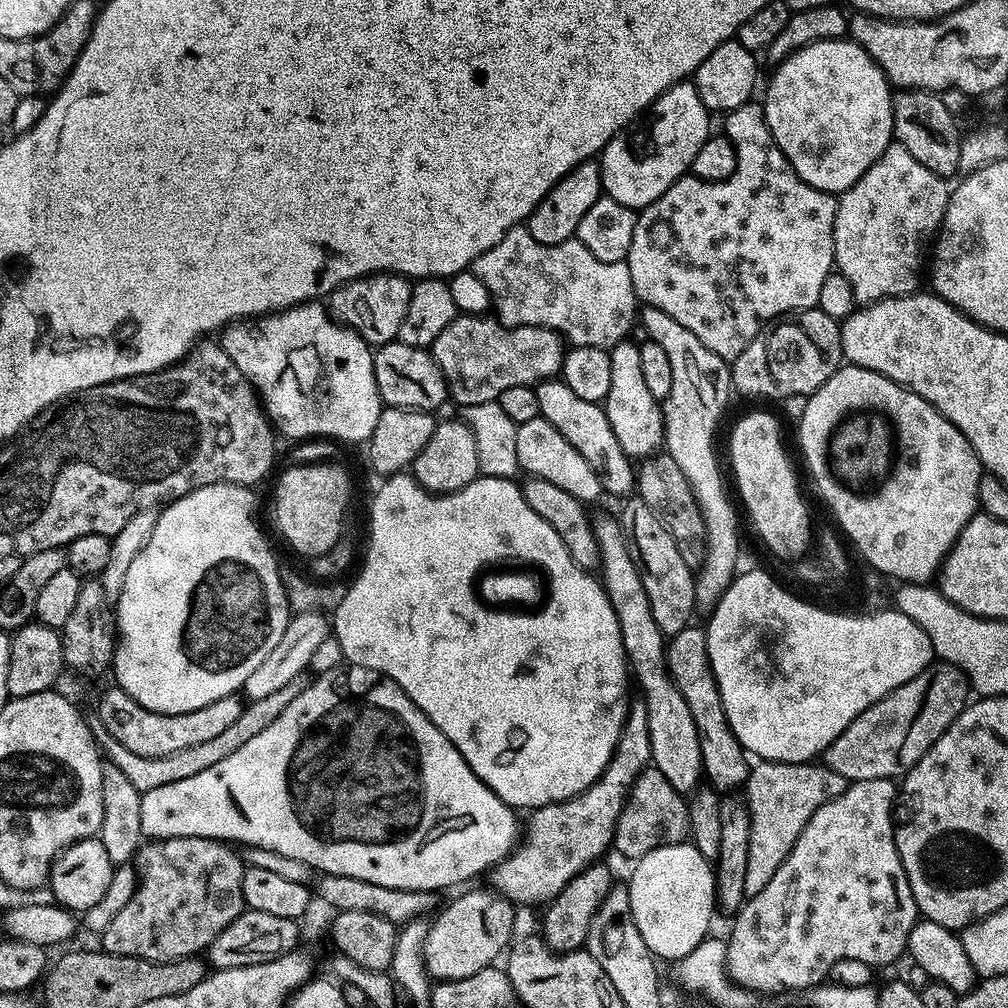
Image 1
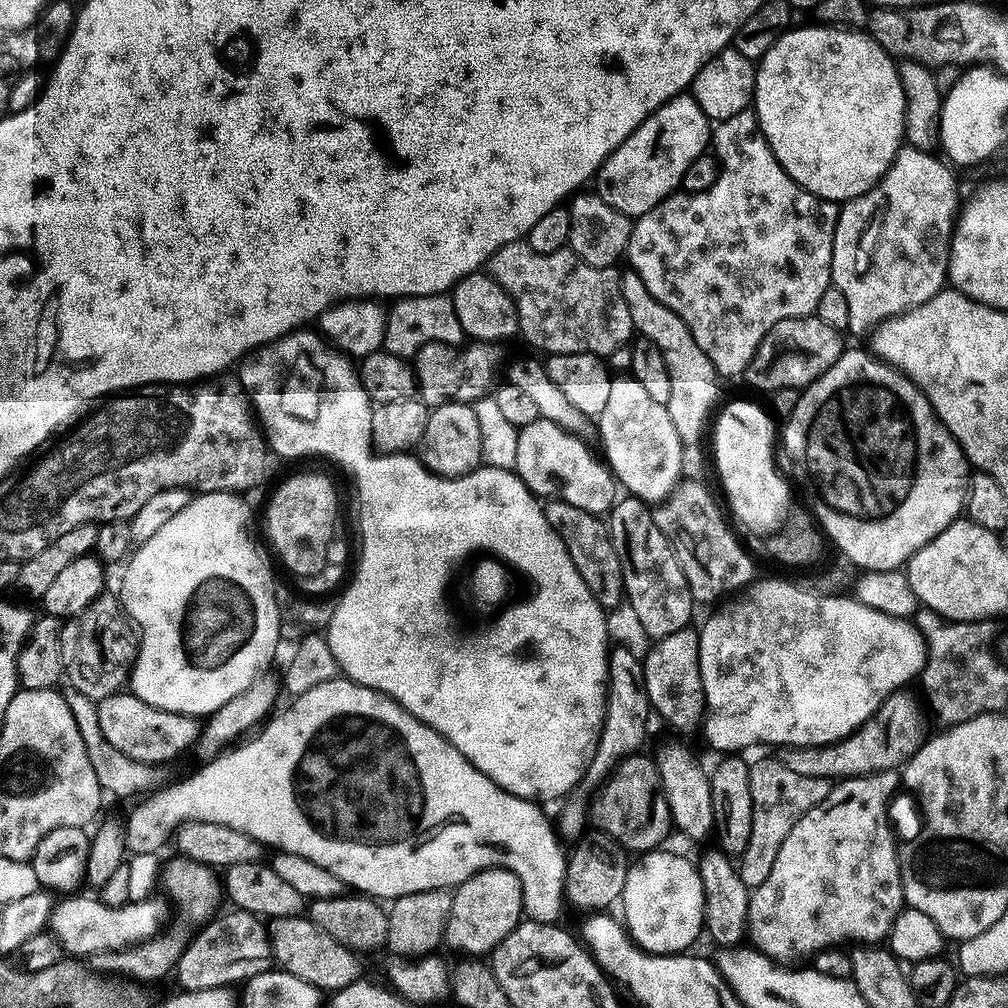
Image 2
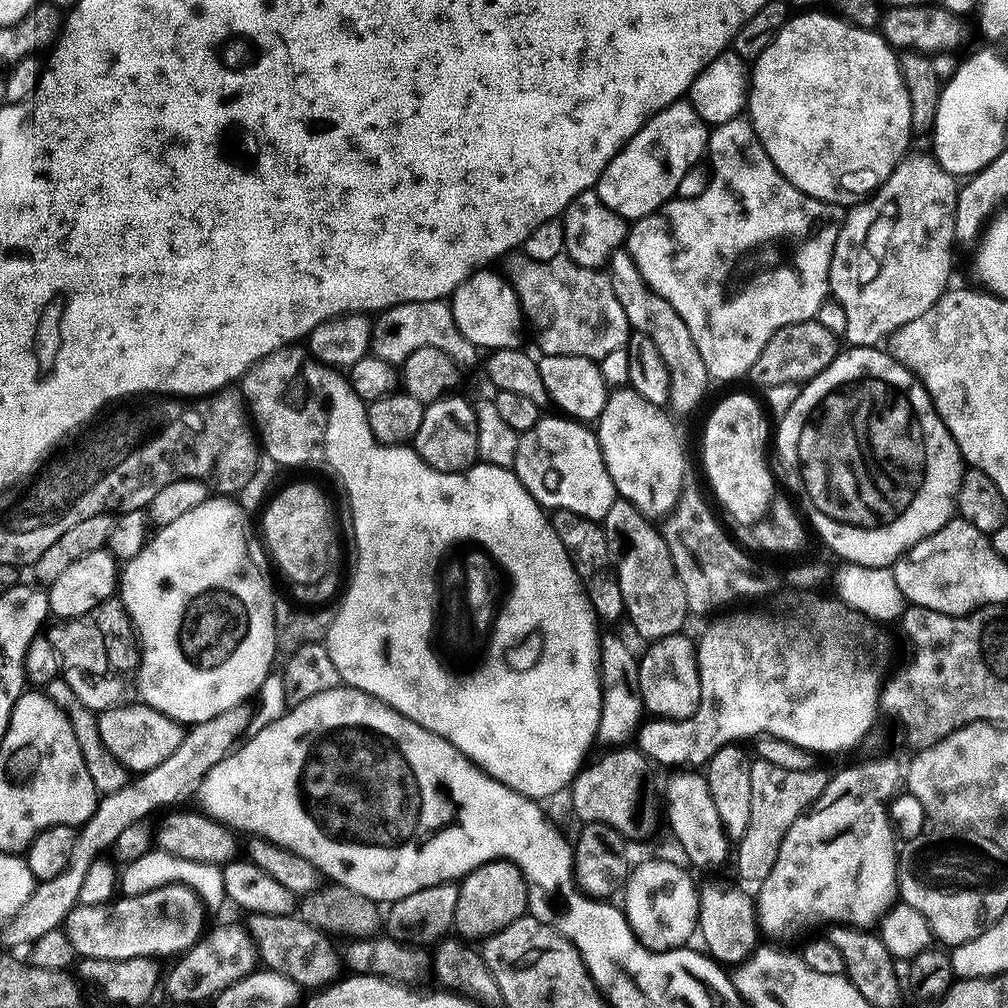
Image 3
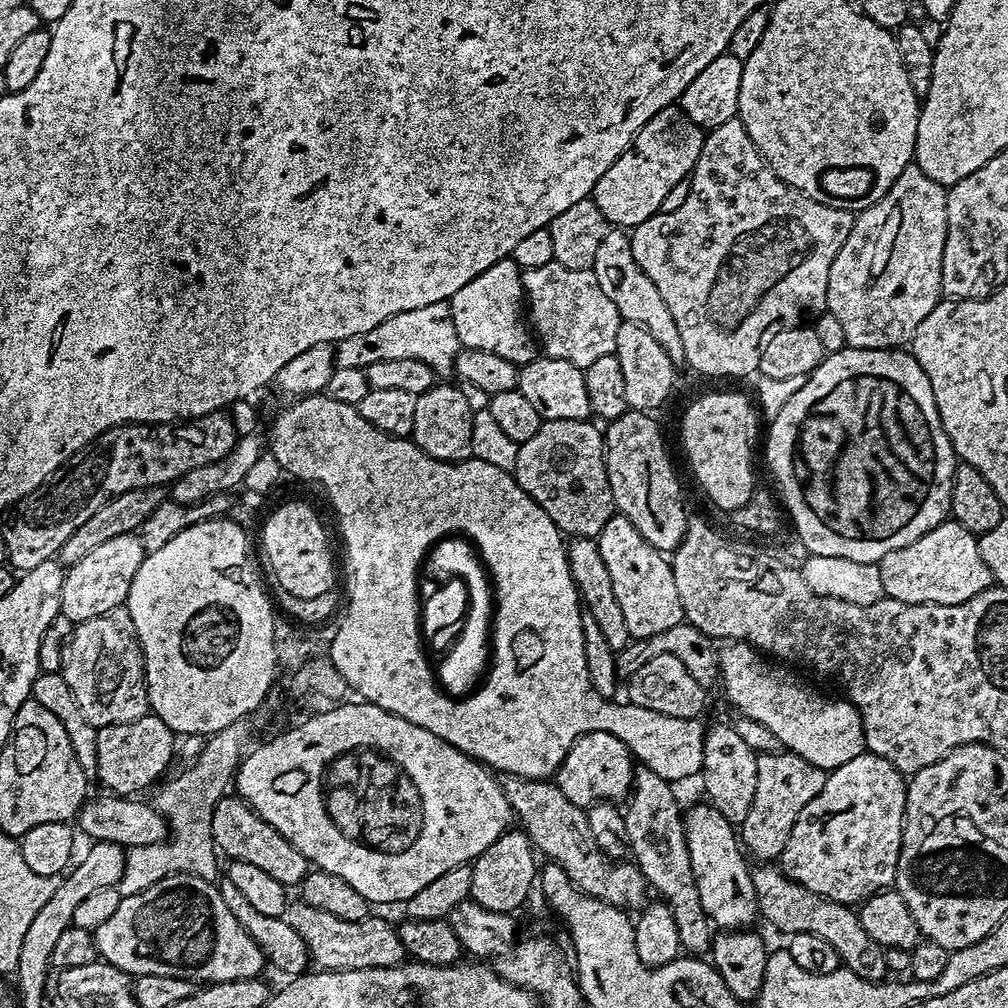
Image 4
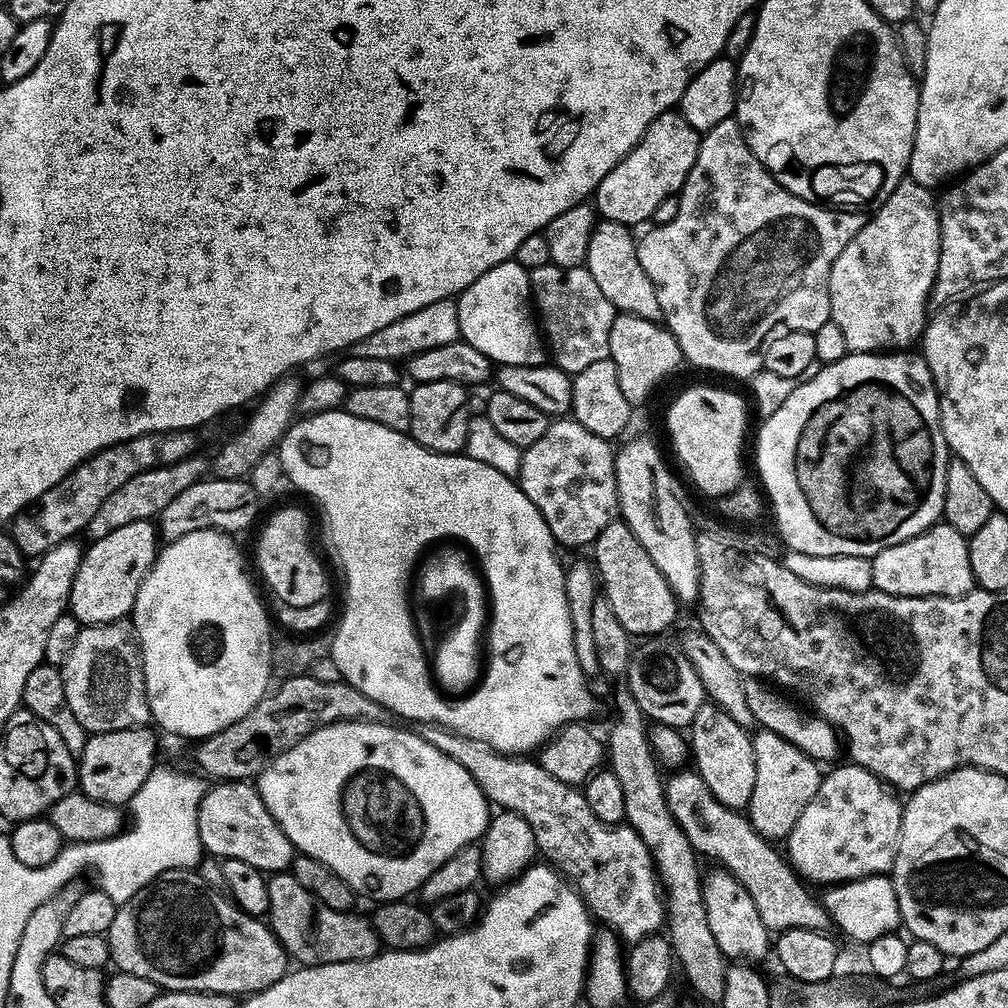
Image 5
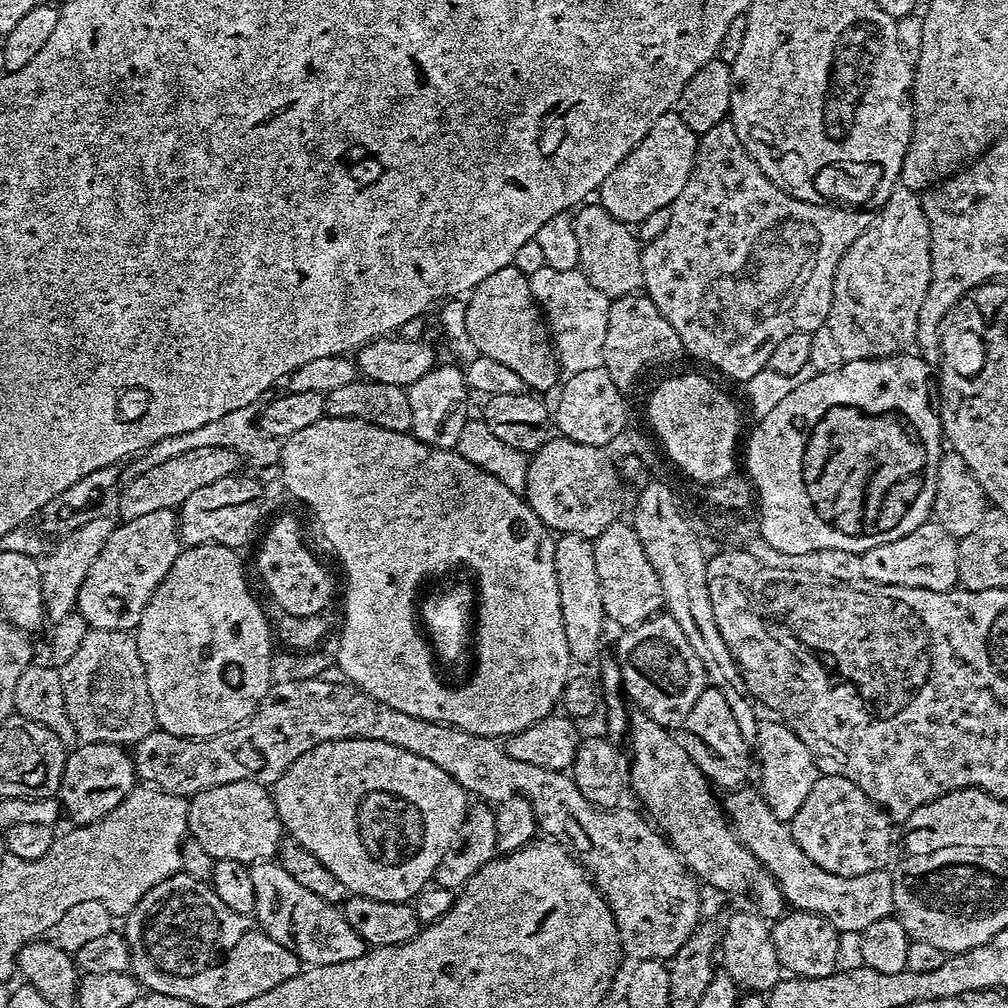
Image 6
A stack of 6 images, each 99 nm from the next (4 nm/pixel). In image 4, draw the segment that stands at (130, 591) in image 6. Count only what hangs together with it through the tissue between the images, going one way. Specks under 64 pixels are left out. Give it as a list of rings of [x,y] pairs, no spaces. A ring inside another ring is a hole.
[[[129,534],[110,538],[110,542],[105,542],[91,554],[86,554],[82,562],[74,562],[64,573],[60,616],[77,625],[90,618],[98,618],[98,614],[106,614],[106,610],[121,607],[127,601],[134,574],[138,574],[138,566],[142,566],[145,555],[139,535]]]

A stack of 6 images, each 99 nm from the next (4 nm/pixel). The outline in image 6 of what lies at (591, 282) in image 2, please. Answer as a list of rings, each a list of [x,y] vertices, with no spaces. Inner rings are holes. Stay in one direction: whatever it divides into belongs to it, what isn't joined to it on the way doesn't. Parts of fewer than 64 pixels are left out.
[[[546,266],[542,270],[534,270],[534,274],[528,277],[528,285],[542,313],[561,369],[571,374],[603,368],[609,296],[590,286],[579,270],[554,270]]]

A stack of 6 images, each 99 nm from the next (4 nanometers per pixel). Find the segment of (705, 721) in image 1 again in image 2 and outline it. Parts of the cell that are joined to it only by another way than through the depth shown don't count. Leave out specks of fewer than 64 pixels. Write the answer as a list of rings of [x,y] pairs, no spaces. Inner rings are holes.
[[[689,626],[674,634],[659,637],[649,647],[644,661],[644,685],[651,711],[676,728],[692,728],[701,723],[704,703],[705,673],[702,671],[702,645],[699,631]]]

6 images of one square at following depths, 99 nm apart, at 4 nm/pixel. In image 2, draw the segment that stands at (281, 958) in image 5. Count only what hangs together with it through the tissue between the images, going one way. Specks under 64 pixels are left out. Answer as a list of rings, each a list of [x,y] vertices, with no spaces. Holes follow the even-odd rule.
[[[72,894],[48,913],[47,927],[60,944],[61,949],[72,958],[92,958],[97,954],[113,952],[143,942],[157,931],[160,924],[160,904],[156,898],[124,902],[121,908],[111,908],[92,896]]]

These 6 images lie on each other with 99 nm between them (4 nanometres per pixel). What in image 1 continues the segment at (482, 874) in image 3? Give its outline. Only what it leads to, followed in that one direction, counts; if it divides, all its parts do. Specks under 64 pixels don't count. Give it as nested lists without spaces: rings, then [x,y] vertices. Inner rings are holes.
[[[470,890],[456,897],[435,915],[423,944],[424,968],[435,981],[458,981],[491,967],[511,945],[515,905],[504,896],[485,890]]]

